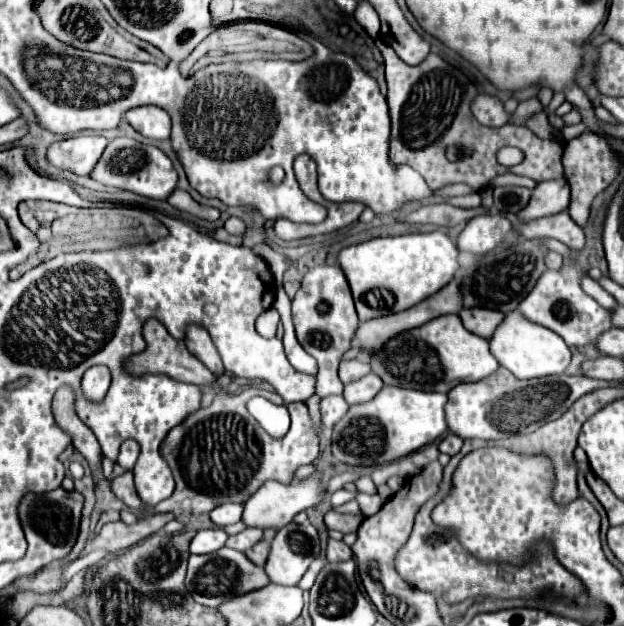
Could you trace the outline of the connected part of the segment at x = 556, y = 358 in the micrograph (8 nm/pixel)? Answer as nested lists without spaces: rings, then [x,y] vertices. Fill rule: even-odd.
[[[510,311],[504,319],[506,321],[496,329],[496,333],[490,339],[490,351],[502,367],[506,367],[518,379],[534,379],[566,373],[572,353],[558,333],[542,325],[534,325],[532,321],[524,319],[524,315],[520,315],[518,311]]]

